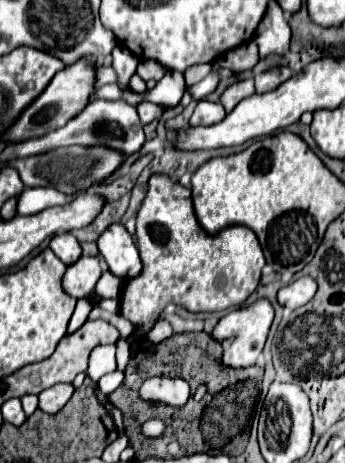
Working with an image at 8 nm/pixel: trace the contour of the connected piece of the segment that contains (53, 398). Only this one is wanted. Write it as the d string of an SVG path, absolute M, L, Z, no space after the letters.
M56 384L56 386L40 392L38 394L38 398L40 398L40 410L44 410L48 414L56 414L70 400L72 392L74 392L72 384Z

